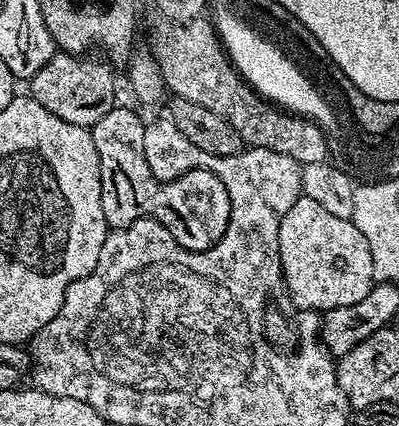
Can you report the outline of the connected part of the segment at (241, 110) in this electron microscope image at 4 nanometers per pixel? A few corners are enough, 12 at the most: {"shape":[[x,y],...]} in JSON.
{"shape":[[171,28],[150,52],[174,96],[250,148],[328,160],[318,126],[243,80],[214,28]]}

